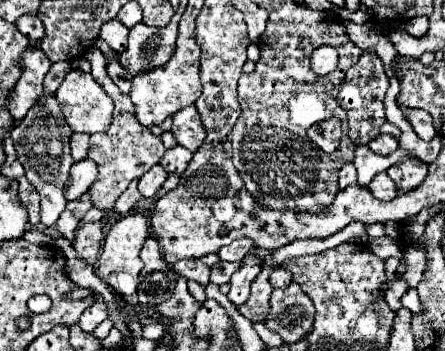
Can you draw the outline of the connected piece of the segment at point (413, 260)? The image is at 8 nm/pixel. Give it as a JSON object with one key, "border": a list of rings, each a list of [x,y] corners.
{"border":[[[407,247],[403,251],[403,263],[405,263],[405,273],[395,273],[393,279],[403,279],[409,283],[409,287],[417,287],[425,269],[425,251],[423,249],[413,249]]]}

